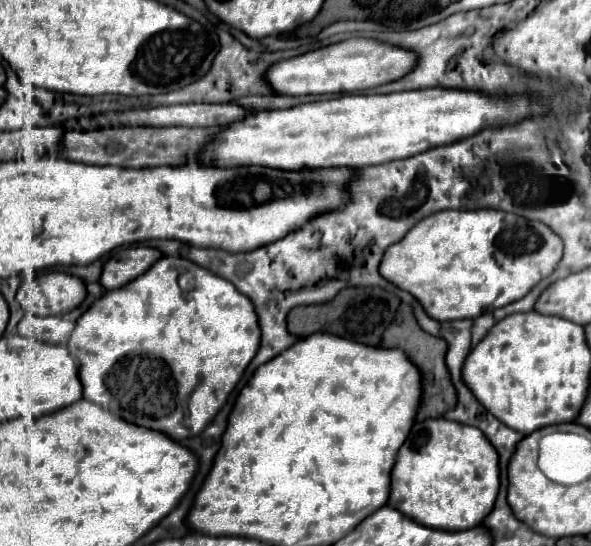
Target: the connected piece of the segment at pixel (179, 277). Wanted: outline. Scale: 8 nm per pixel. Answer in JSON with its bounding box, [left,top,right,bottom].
[67,256,261,442]

